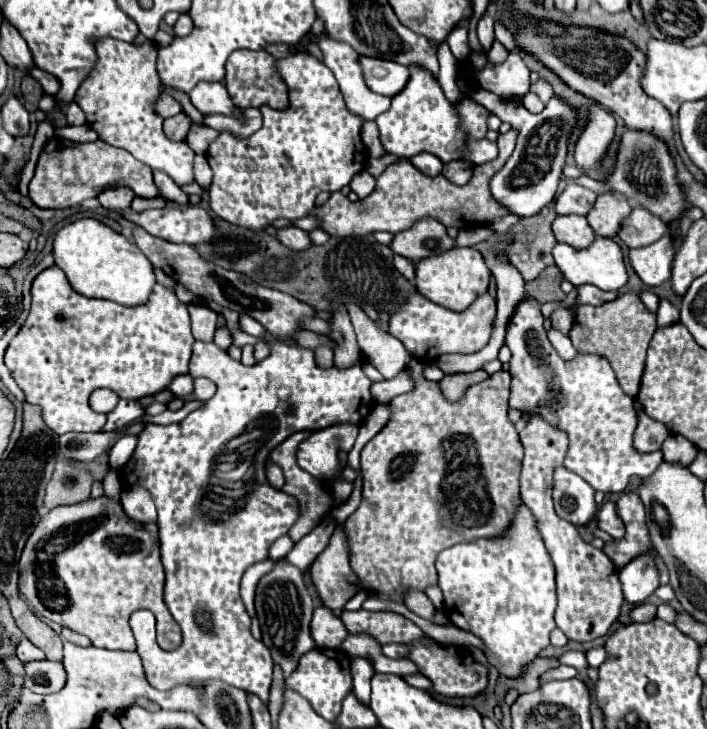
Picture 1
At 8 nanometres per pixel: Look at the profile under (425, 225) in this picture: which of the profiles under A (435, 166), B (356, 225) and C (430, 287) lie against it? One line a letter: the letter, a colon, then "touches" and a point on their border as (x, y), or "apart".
A: apart
B: touches (422, 218)
C: touches (433, 255)

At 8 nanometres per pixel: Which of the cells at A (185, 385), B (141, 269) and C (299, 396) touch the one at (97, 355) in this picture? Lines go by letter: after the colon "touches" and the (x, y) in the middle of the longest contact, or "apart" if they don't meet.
A: touches (176, 377)
B: touches (99, 297)
C: touches (190, 356)

